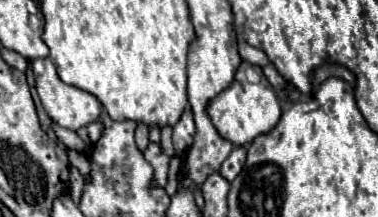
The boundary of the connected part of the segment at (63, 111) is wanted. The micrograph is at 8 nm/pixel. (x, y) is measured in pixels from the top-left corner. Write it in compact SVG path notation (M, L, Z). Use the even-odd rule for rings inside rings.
M49 57L45 59L35 59L33 61L33 71L35 71L35 87L37 87L37 93L41 97L41 103L47 111L47 115L59 123L61 127L67 127L67 129L81 129L93 121L97 121L97 117L101 115L101 103L95 95L83 91L83 89L77 89L73 85L67 85L59 79L57 71L55 71L55 65L51 63Z

